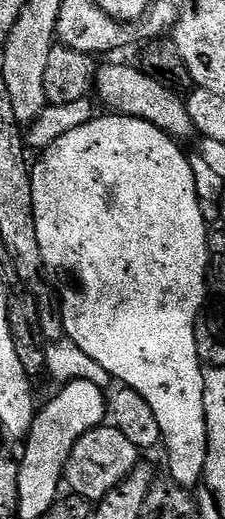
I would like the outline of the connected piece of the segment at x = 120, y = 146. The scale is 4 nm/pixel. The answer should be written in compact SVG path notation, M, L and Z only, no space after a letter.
M97 115L97 116L95 116L95 117L93 117L93 119L92 119L92 121L91 121L91 122L90 122L90 123L82 123L82 127L74 127L74 129L73 129L73 130L72 130L72 131L66 131L66 135L62 135L62 137L61 137L61 138L60 138L60 139L58 139L58 140L57 140L57 141L55 141L55 142L54 142L54 144L52 144L52 145L51 145L51 147L49 147L49 149L46 149L46 150L43 150L43 152L41 152L41 153L40 153L40 154L39 154L39 157L40 157L40 162L38 162L38 163L37 163L37 165L36 165L36 162L35 162L35 164L33 164L33 165L32 165L32 166L31 166L31 169L30 169L30 172L31 172L31 174L32 174L32 215L33 215L33 217L34 217L34 223L35 223L35 224L36 224L36 234L37 234L37 235L38 235L38 247L39 247L39 248L40 248L40 251L41 251L41 253L42 253L42 259L43 259L43 260L44 260L44 272L45 272L45 274L47 274L47 276L48 276L48 277L49 277L49 278L51 278L51 277L53 277L53 279L54 279L54 280L56 280L56 289L57 289L57 291L58 291L58 292L60 292L60 301L61 301L61 303L62 303L62 304L64 304L64 329L65 329L65 331L66 331L66 332L68 332L68 333L65 333L65 334L66 334L66 337L67 337L67 340L69 340L69 341L71 341L71 342L72 342L72 344L74 344L74 345L77 345L77 346L78 346L78 347L79 347L79 348L80 348L80 350L81 350L81 351L83 351L83 352L84 352L84 353L85 353L85 354L86 354L86 355L90 355L90 359L94 359L94 363L98 363L98 367L102 367L102 368L103 368L103 369L104 369L104 370L106 370L106 372L107 372L107 373L108 373L108 374L110 374L110 375L111 375L111 377L112 377L112 379L113 379L113 382L116 382L116 383L119 383L119 384L120 384L120 385L121 385L121 386L124 386L124 387L127 387L127 388L130 388L130 389L133 389L133 390L134 390L134 392L135 392L135 393L137 393L137 394L138 394L138 395L142 395L142 399L146 399L146 403L150 403L150 411L154 411L154 419L158 419L158 427L159 427L159 428L160 428L160 436L161 436L161 438L162 438L162 449L165 449L165 451L166 451L166 452L168 452L168 473L167 473L167 476L168 476L168 477L169 477L169 478L170 478L170 479L171 479L171 481L172 481L172 482L173 482L173 483L175 483L175 484L176 484L176 485L180 485L180 486L181 486L181 487L182 487L182 488L183 488L183 489L187 489L187 490L189 490L189 491L192 491L192 490L195 490L195 488L194 488L194 487L195 487L195 485L196 485L196 484L197 484L197 485L198 485L198 486L199 486L199 485L200 485L200 484L201 484L201 482L203 482L203 479L204 479L204 468L205 468L205 467L206 467L206 455L207 455L207 454L208 454L208 424L207 424L207 423L206 423L206 407L205 407L205 406L204 406L204 374L205 374L205 372L206 372L206 369L205 369L205 366L204 366L204 365L203 365L203 364L202 364L202 362L201 362L201 360L200 360L200 356L199 356L199 355L198 355L198 343L197 343L197 342L196 342L196 323L197 323L197 321L199 321L199 319L200 319L200 315L201 315L201 312L202 312L202 310L203 310L203 308L204 308L204 306L205 306L205 304L206 304L206 298L204 298L204 288L206 288L206 287L207 287L207 285L208 285L208 225L207 225L207 223L206 223L206 222L204 222L204 213L203 213L203 211L202 211L202 210L200 210L200 193L199 193L199 191L198 191L198 190L196 190L196 173L195 173L195 171L194 171L194 170L192 170L192 165L191 165L191 163L190 163L190 162L188 162L188 157L187 157L187 155L186 155L186 154L184 154L184 153L183 153L183 151L182 151L182 150L180 150L180 149L179 149L179 147L178 147L178 146L176 146L176 145L179 145L179 144L177 144L177 142L176 142L176 141L175 141L175 140L173 140L173 138L171 138L171 137L169 137L169 136L168 136L168 134L166 134L166 133L163 133L163 131L162 131L162 130L160 130L160 129L159 129L159 128L158 128L158 127L154 127L154 126L153 126L153 125L151 125L151 124L150 124L150 123L146 123L146 122L145 122L145 121L143 121L143 120L142 120L142 119L138 119L138 118L137 118L137 117L126 117L126 116L123 116L123 115L107 115L107 116L108 116L108 117L103 117L103 115Z

